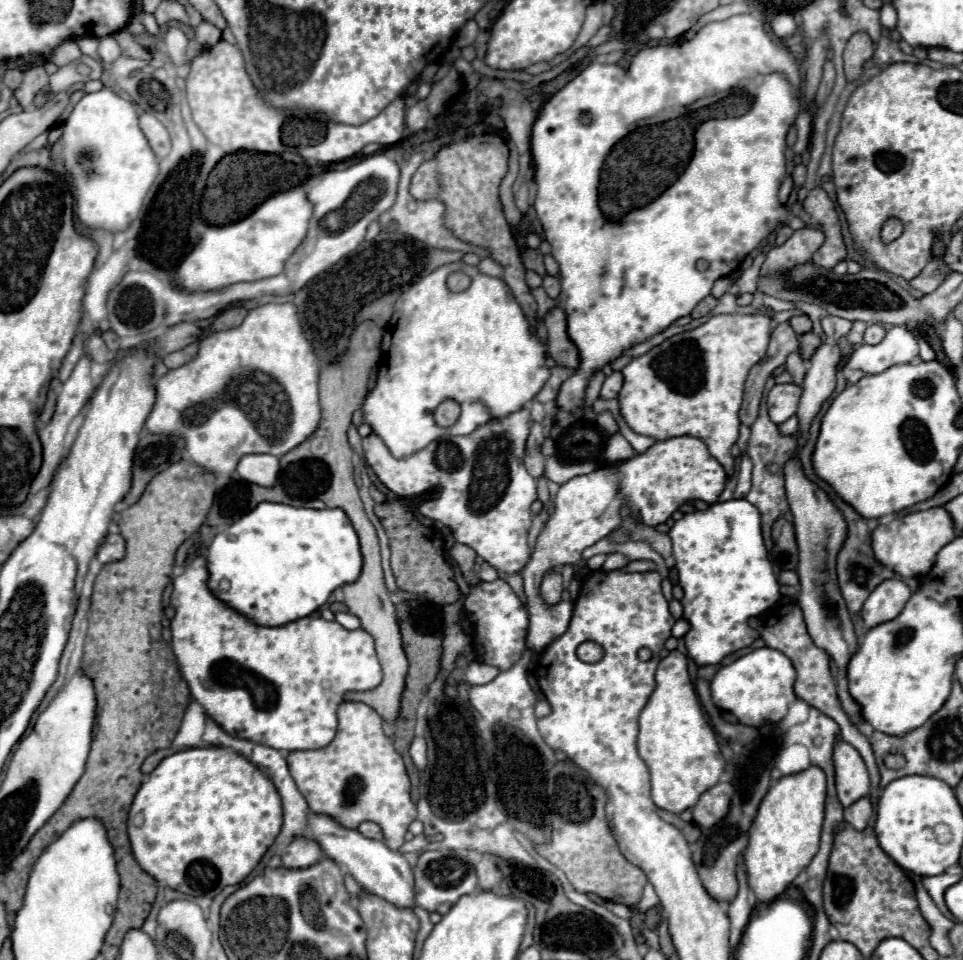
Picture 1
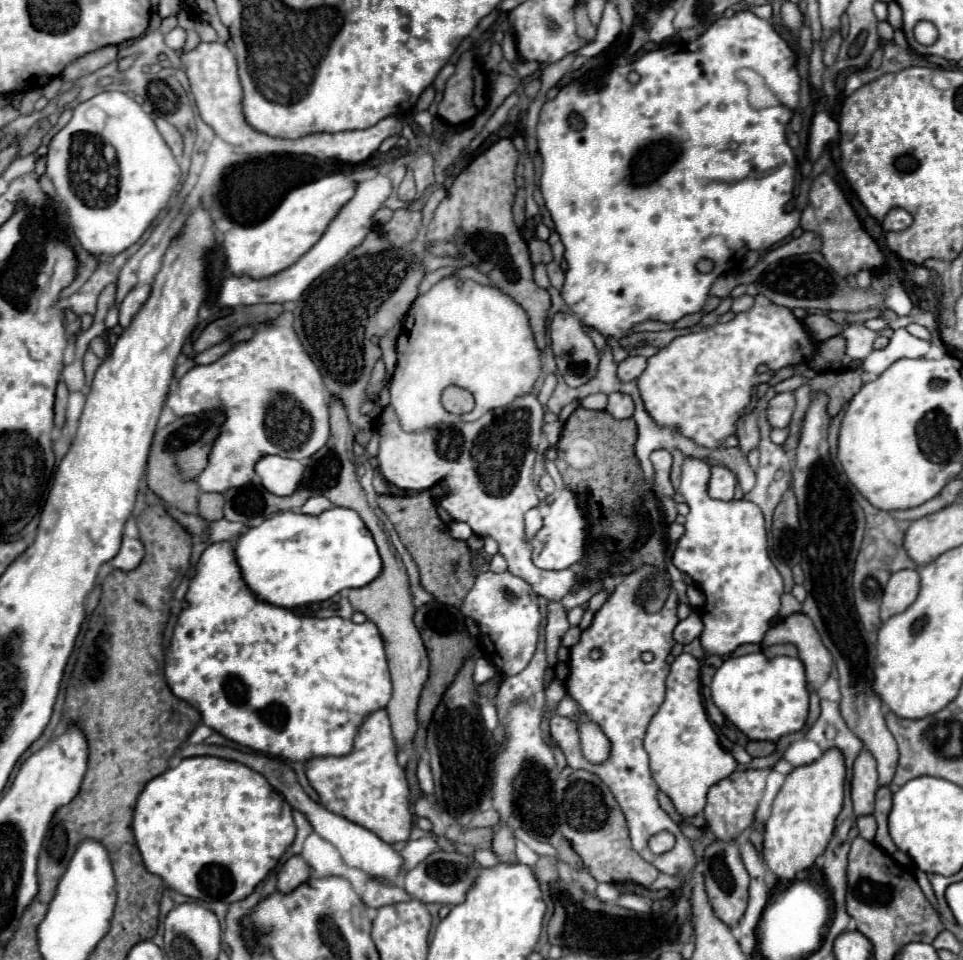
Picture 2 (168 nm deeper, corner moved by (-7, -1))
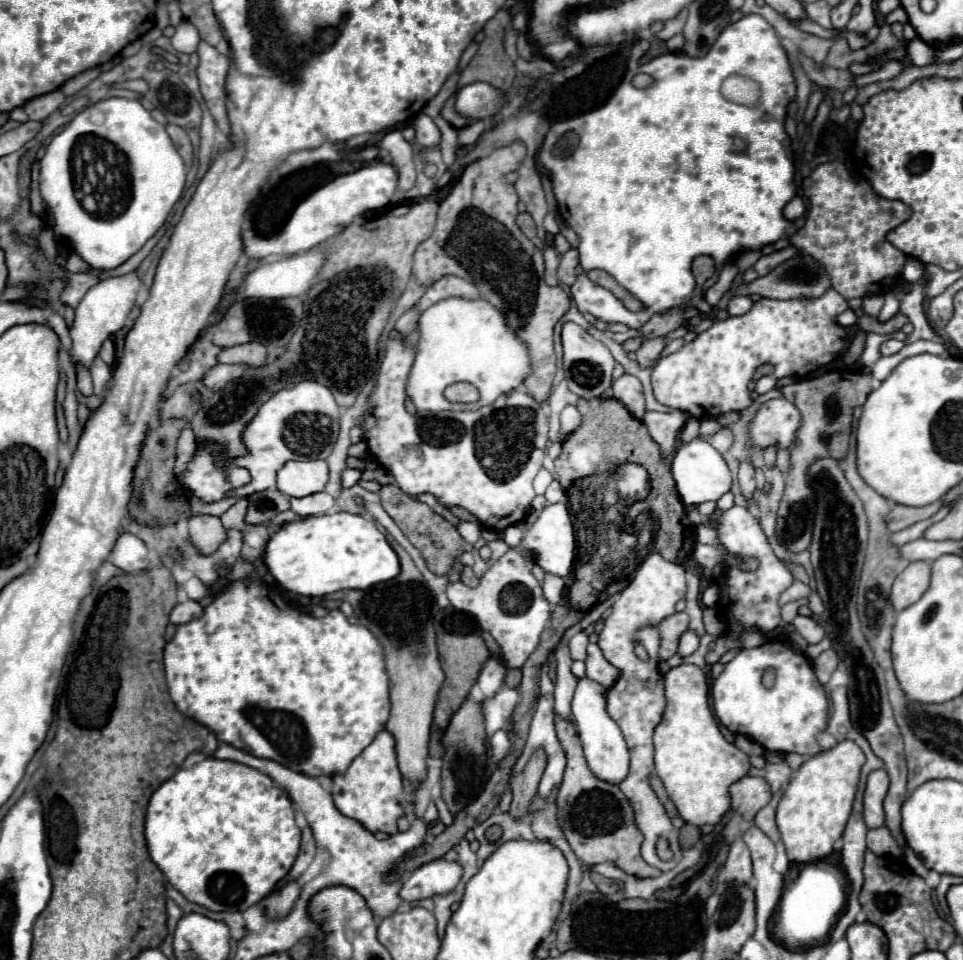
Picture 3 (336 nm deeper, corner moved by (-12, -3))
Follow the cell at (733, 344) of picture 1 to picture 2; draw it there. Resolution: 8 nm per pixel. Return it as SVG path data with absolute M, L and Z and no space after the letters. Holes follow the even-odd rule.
M757 295L755 305L745 313L737 313L729 323L715 323L703 331L675 337L667 347L659 349L647 359L647 367L637 379L637 387L647 413L659 427L669 427L707 449L721 449L721 443L729 435L737 433L737 421L743 409L749 405L753 389L757 387L757 367L767 365L771 371L777 371L787 365L797 365L811 359L813 349L815 345L811 335L805 333L803 323L793 317L789 309L783 309L767 301L763 295Z

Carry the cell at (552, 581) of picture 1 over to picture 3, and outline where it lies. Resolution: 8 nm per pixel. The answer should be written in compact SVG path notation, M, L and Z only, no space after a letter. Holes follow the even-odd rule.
M560 643L554 651L556 657L556 691L554 691L554 699L556 699L556 715L564 715L564 719L572 719L572 695L578 683L578 677L572 675L570 665L570 653L568 653L568 645Z

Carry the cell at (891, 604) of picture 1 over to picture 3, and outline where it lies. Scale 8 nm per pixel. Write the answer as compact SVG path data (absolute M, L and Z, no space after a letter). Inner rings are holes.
M914 561L910 563L894 581L890 601L896 611L902 611L916 603L930 585L930 563Z

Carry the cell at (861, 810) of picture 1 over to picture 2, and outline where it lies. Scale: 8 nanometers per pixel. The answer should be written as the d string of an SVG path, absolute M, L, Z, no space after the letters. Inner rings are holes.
M863 815L863 817L857 817L857 829L859 829L859 835L861 835L863 839L873 841L875 831L877 831L875 817L873 817L873 815Z

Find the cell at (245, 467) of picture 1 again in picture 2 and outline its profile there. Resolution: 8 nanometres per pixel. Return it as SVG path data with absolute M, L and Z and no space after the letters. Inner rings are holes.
M279 455L261 457L255 465L255 473L261 479L261 485L273 495L291 495L303 477L303 469L305 467L299 461Z

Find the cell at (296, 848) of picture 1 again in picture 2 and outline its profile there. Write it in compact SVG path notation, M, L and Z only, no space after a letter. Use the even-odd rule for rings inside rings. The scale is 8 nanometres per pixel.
M293 855L279 871L279 883L277 889L283 893L289 893L291 889L295 889L297 885L301 885L303 881L307 881L311 875L311 867L307 865L307 861L301 855Z

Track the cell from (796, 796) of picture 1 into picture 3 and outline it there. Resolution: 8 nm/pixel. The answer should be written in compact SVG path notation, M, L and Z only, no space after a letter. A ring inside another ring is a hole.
M846 739L832 749L816 753L800 765L798 775L784 791L776 813L776 823L790 861L810 863L830 855L834 843L842 837L846 821L852 813L852 803L858 789L864 759L866 757L860 747Z

